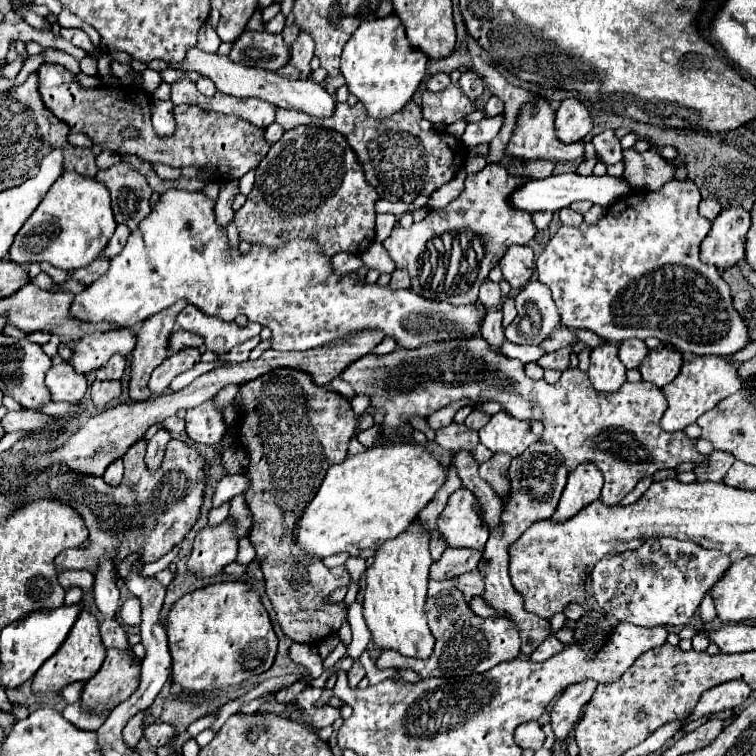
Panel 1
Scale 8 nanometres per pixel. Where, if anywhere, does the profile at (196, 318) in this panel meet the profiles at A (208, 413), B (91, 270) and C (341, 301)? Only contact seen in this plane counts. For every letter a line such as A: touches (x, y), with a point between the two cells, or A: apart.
A: apart
B: apart
C: touches (208, 315)

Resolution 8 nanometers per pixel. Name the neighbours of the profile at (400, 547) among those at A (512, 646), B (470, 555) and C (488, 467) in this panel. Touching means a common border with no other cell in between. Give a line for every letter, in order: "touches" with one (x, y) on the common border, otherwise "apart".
A: touches (430, 634)
B: touches (429, 570)
C: apart

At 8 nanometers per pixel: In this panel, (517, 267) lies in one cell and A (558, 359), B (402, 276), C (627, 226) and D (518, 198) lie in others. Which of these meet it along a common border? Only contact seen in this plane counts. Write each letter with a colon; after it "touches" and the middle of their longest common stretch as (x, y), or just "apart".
A: apart
B: apart
C: touches (534, 268)
D: apart

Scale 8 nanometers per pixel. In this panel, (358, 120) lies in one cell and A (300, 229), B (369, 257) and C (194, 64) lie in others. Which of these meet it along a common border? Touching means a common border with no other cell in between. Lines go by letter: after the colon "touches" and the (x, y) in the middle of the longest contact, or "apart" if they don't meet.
A: touches (349, 145)
B: apart
C: touches (309, 113)

